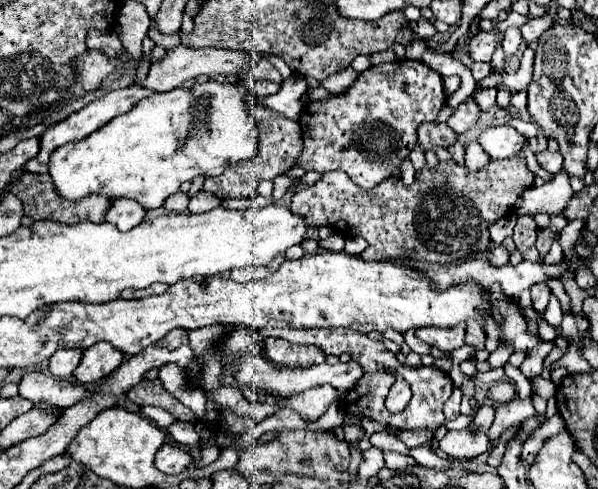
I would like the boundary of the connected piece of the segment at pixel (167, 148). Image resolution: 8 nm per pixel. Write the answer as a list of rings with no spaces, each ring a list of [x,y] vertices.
[[[212,79],[202,85],[196,83],[190,89],[178,87],[168,93],[152,93],[138,101],[128,113],[112,119],[86,139],[72,141],[56,149],[50,157],[50,175],[54,177],[54,187],[70,201],[80,201],[90,193],[100,193],[108,199],[136,199],[144,209],[158,209],[166,197],[178,193],[180,183],[192,181],[198,175],[222,175],[226,167],[256,153],[256,121],[250,115],[248,97],[250,89],[244,83],[216,83]]]

